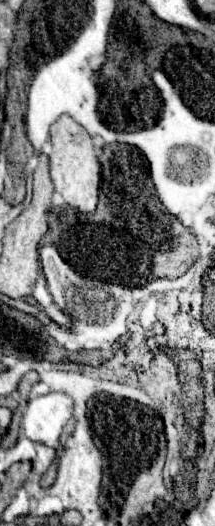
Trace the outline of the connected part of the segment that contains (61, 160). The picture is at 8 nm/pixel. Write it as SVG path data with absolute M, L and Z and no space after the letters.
M61 116L51 126L51 180L55 190L63 196L65 204L77 208L79 212L93 212L99 198L99 180L101 180L101 164L97 160L91 136L83 126L79 126L71 116Z

